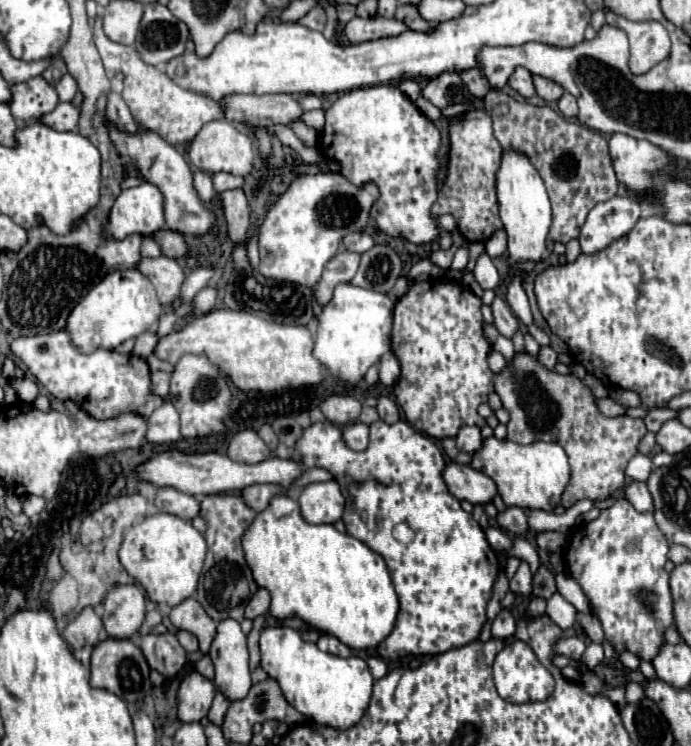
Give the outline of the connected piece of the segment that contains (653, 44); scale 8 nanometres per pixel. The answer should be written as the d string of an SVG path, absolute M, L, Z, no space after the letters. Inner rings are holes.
M608 12L606 24L622 28L630 40L630 70L634 74L644 74L670 54L670 38L666 28L656 22L632 22L618 14Z

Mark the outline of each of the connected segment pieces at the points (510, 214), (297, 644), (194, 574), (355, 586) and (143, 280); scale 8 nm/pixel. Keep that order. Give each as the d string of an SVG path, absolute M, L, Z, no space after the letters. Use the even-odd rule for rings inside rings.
M502 150L500 168L496 172L496 198L500 204L500 220L508 232L510 264L518 260L538 262L546 252L546 236L550 230L550 200L544 182L530 158L520 150Z
M268 626L260 634L262 668L276 678L286 700L306 718L336 728L348 730L364 716L372 696L372 674L362 658L340 658L320 652L316 644L304 642L294 628ZM324 694L324 696L322 696Z
M160 512L144 518L126 532L118 556L124 570L144 586L150 600L178 606L196 592L206 556L206 540L188 520Z
M290 496L274 498L274 502L270 502L270 506L258 514L256 522L250 524L250 530L246 530L242 538L242 548L258 586L274 590L274 598L270 604L272 618L286 620L296 616L308 626L336 636L352 650L376 648L392 632L398 616L398 596L394 594L392 578L382 556L366 548L360 540L338 532L330 524L312 526L304 522L298 512L298 502L294 502Z
M114 270L100 284L96 284L90 294L72 310L68 316L66 332L72 336L74 346L82 352L94 352L94 348L114 350L122 342L152 330L162 314L162 304L156 298L152 282L138 270Z

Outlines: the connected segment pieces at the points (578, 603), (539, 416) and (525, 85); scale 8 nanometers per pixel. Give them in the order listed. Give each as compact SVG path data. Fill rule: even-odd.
M556 574L556 584L558 584L558 592L560 592L568 602L572 602L572 604L582 612L582 614L588 614L588 612L590 612L588 598L584 596L580 584L578 584L572 576Z
M528 352L514 354L514 358L506 362L504 370L492 376L492 384L502 406L510 414L510 422L506 424L508 440L516 444L532 444L538 440L556 442L568 452L570 482L560 496L560 504L564 508L570 508L582 498L594 502L606 500L626 484L626 464L634 454L638 454L640 440L646 434L642 418L606 418L598 410L594 394L580 378L560 376L548 370Z
M522 66L514 68L512 76L508 78L508 84L510 84L516 92L520 92L524 98L530 98L530 96L536 94L534 84L532 84L532 74L530 74L526 68L522 68Z

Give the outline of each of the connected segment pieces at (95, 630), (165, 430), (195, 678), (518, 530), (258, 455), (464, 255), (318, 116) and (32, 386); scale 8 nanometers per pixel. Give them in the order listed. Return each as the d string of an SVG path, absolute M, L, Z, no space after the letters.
M84 608L72 622L66 624L62 638L68 642L70 648L94 646L98 642L100 630L102 630L102 618L96 614L94 608Z
M164 402L154 414L148 418L146 440L150 444L172 444L180 440L180 420L178 412L170 402Z
M196 670L190 672L178 690L178 718L182 718L182 722L200 722L206 718L214 696L214 682Z
M506 508L506 512L498 514L496 522L500 528L516 536L522 536L528 532L528 516L524 514L522 508Z
M242 430L230 440L228 456L234 458L236 462L258 464L270 458L272 452L268 450L268 446L262 442L262 438L254 430Z
M464 242L458 250L456 250L456 254L454 254L454 262L452 262L452 270L464 270L466 266L468 266L468 260L470 260L470 250L468 250L468 244Z
M310 110L304 114L304 124L314 128L314 130L322 130L324 128L324 110Z
M10 378L8 382L10 382L12 388L18 392L18 398L20 398L22 402L34 404L34 400L36 400L38 394L40 394L38 384L36 384L34 380L30 380L30 378Z

